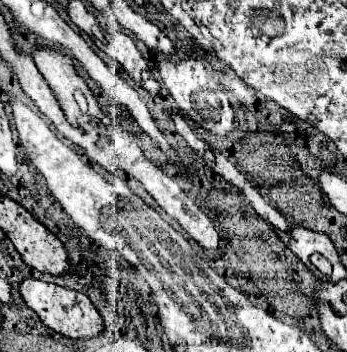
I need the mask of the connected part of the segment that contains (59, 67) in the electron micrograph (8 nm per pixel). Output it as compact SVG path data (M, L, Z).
M38 49L32 53L34 57L34 63L38 67L38 71L42 73L42 77L46 79L46 83L52 87L68 123L80 131L84 131L84 127L88 127L88 123L96 125L100 121L100 117L108 117L100 111L98 107L98 101L96 97L92 95L92 91L88 89L88 85L84 83L82 77L78 77L78 73L74 71L74 63L70 57L62 55L62 53L56 53L56 51L50 51L50 49Z

